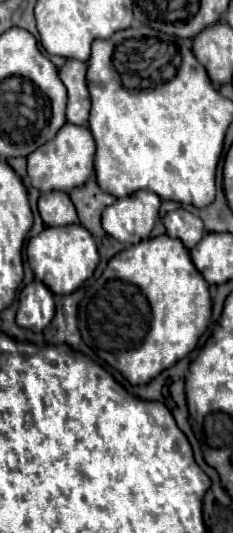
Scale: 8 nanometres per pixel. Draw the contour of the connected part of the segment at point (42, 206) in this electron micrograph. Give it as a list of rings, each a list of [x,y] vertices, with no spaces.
[[[43,193],[39,197],[39,213],[47,227],[77,223],[77,213],[69,199],[69,193]]]

